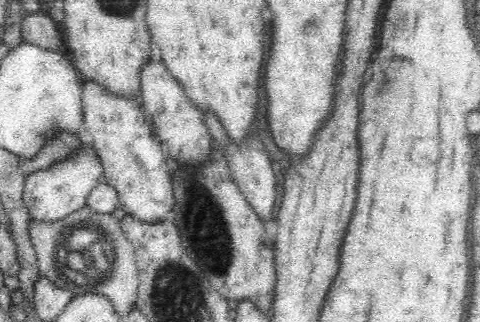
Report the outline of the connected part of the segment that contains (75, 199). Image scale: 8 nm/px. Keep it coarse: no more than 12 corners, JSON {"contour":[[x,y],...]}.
{"contour":[[92,147],[24,178],[30,221],[84,207],[103,179]]}

